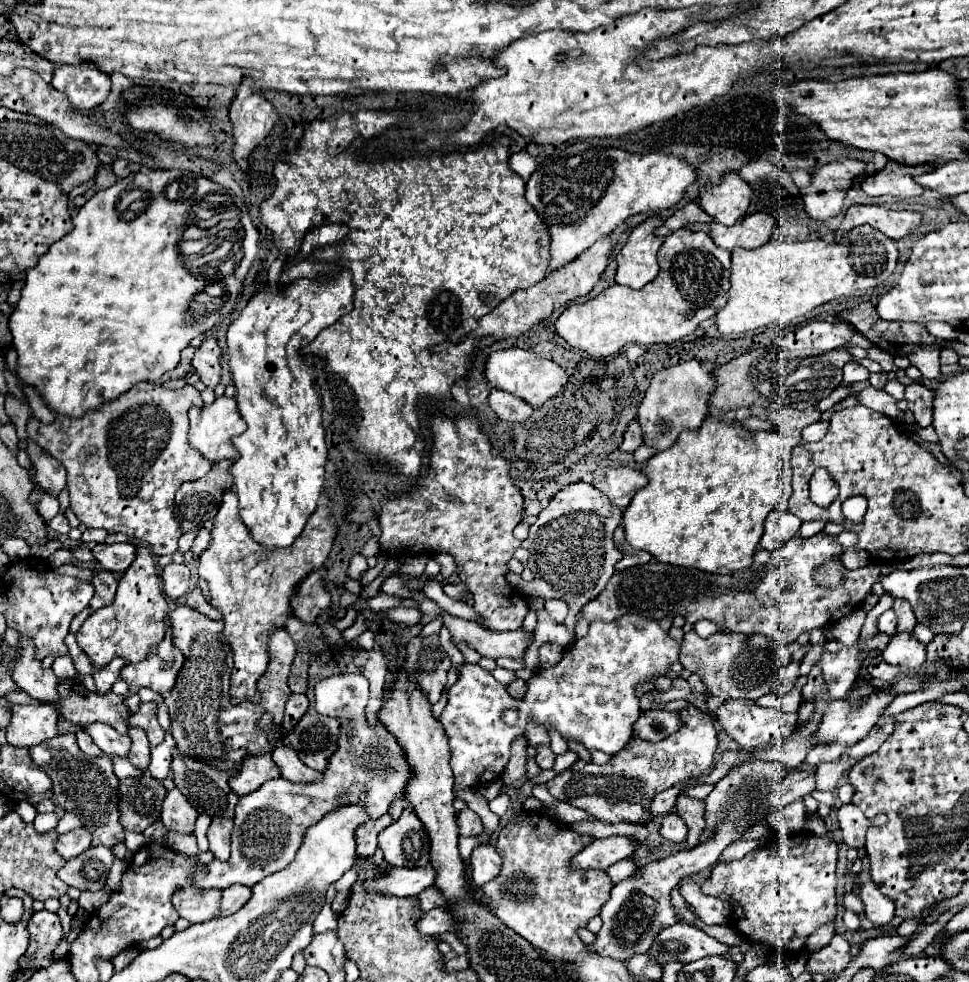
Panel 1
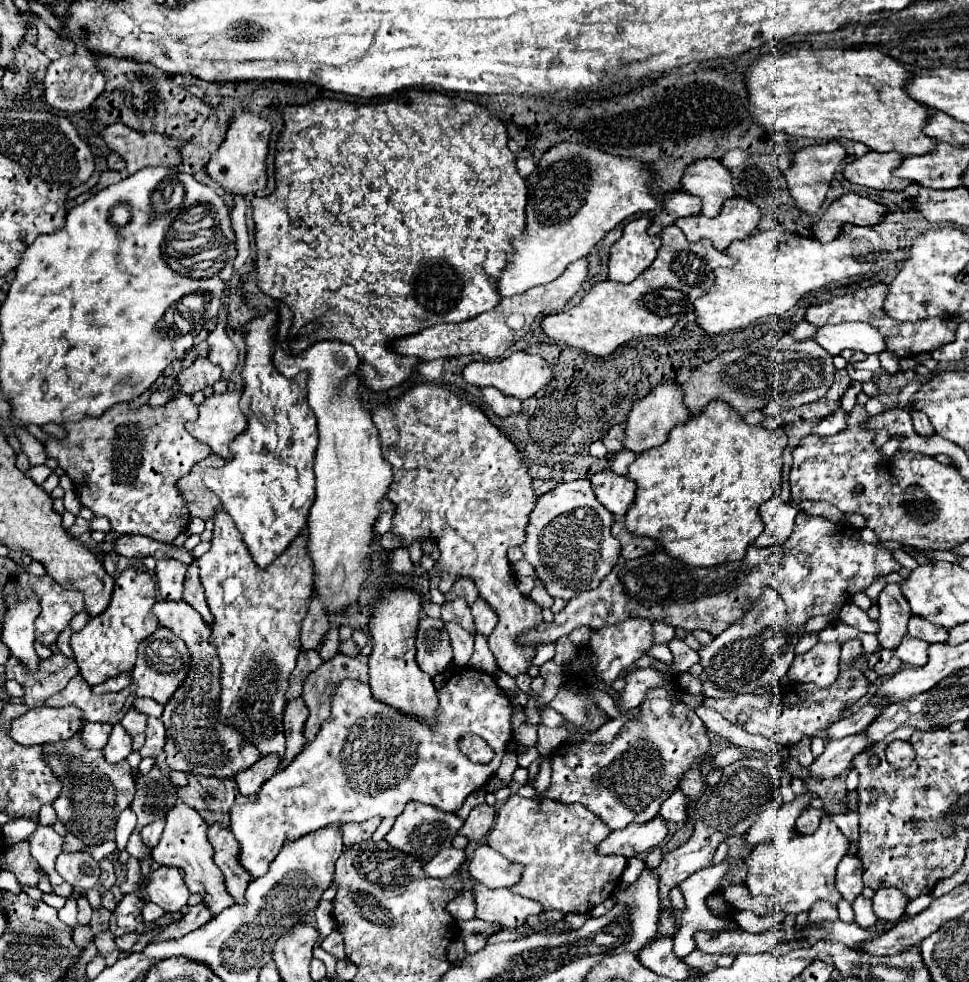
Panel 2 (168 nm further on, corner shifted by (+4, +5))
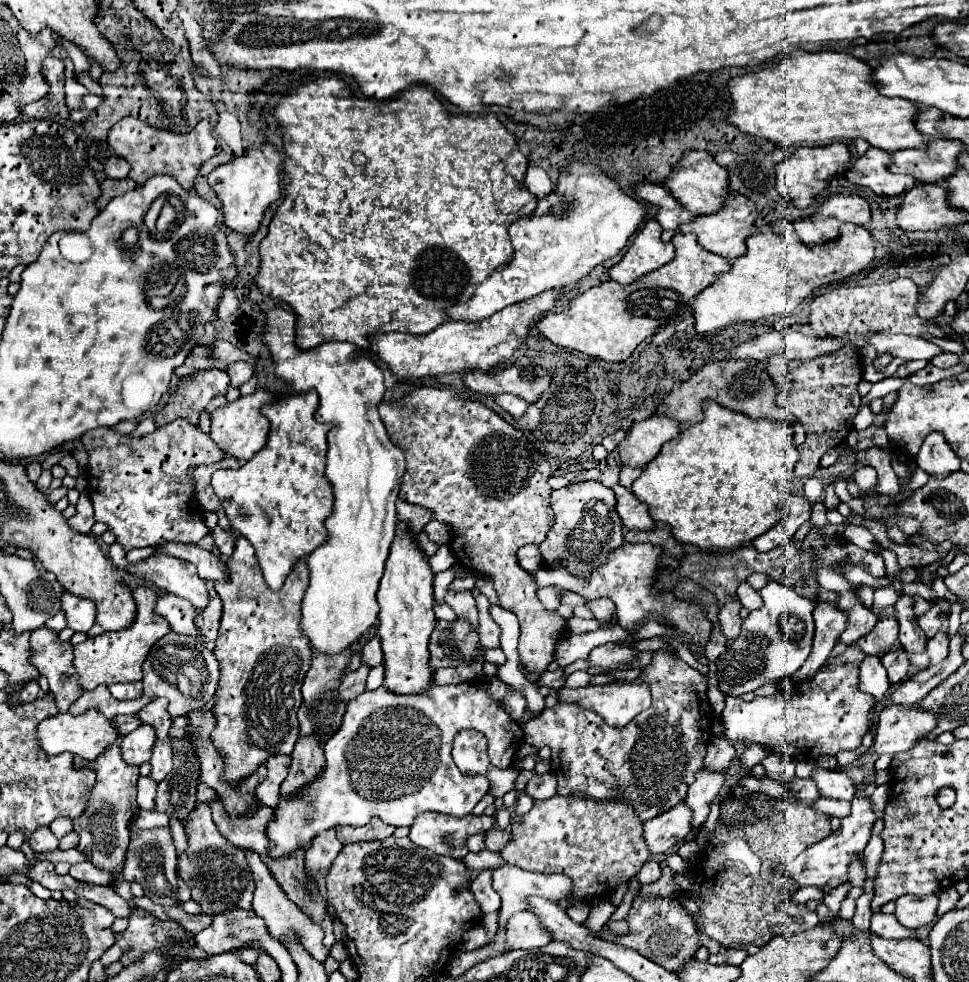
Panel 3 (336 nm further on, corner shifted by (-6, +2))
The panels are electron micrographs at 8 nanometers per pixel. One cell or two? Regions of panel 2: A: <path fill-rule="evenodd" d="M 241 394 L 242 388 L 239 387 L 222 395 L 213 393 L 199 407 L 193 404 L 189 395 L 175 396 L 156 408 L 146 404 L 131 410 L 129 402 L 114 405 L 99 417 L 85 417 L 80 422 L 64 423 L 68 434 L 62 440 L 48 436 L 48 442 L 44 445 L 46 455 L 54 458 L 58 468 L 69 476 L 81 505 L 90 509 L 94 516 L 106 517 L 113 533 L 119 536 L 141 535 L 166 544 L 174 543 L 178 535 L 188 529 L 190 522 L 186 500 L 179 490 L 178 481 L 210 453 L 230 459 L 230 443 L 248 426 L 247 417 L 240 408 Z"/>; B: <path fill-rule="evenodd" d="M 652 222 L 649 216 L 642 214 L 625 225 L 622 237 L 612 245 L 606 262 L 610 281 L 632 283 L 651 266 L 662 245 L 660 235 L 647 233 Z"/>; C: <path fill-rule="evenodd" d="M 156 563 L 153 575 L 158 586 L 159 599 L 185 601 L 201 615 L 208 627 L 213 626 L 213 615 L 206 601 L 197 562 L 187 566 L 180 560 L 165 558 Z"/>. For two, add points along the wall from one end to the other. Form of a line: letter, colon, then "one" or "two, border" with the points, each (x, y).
A: two, border (198, 407), (197, 417), (190, 421), (185, 428), (212, 452)
B: one
C: two, border (188, 566), (184, 576), (182, 599)

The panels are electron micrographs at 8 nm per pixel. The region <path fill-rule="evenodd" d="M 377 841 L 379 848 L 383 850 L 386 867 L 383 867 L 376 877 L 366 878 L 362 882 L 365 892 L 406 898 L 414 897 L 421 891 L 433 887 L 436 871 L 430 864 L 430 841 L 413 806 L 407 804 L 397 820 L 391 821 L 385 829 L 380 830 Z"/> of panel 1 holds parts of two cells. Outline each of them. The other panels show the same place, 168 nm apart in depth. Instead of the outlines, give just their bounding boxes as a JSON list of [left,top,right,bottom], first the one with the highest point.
[[377,804,430,867],[362,863,436,898]]

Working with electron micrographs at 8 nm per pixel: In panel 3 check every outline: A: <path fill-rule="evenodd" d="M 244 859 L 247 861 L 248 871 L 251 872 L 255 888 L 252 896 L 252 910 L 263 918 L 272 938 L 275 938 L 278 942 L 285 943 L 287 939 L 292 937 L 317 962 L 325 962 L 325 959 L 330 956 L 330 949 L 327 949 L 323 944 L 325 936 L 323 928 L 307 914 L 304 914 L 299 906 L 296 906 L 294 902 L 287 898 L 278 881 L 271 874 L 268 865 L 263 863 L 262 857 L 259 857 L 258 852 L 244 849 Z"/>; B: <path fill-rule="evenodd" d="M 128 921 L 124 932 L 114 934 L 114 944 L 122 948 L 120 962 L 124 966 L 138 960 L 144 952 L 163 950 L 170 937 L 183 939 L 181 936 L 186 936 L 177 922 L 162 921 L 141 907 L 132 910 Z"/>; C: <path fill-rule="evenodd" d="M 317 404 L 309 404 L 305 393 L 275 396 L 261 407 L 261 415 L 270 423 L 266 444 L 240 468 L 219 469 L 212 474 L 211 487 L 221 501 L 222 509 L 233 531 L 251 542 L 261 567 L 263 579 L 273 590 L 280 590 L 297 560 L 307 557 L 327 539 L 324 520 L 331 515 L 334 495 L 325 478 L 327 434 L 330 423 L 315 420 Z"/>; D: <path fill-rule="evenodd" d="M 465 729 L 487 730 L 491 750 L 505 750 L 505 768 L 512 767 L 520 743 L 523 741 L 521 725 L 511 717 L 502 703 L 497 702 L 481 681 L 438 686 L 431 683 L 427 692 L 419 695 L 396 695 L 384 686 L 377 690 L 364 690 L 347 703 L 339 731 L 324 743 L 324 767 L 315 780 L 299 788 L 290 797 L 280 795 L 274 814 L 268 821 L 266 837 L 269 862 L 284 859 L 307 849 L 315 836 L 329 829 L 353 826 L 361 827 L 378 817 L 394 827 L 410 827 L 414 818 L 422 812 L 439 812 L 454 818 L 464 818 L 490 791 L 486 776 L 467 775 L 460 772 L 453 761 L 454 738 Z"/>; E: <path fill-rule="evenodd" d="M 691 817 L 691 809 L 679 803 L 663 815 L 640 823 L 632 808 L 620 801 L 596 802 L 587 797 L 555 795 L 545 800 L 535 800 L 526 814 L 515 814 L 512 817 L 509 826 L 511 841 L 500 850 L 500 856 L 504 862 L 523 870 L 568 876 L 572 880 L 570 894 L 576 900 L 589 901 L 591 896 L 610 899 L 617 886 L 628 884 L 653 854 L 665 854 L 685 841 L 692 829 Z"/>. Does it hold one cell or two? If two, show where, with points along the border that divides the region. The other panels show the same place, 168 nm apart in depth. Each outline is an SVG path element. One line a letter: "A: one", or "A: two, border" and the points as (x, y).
A: one
B: one
C: one
D: one
E: two, border (643, 823), (642, 839), (646, 848), (652, 854)

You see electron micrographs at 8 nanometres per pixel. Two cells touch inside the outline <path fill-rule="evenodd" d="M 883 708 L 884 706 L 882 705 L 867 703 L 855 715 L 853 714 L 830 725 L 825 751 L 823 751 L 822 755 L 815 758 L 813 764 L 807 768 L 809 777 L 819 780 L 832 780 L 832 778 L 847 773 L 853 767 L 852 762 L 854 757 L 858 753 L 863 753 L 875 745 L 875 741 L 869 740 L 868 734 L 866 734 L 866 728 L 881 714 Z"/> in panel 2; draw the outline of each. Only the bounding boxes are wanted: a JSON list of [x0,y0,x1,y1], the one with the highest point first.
[[828,704,884,740],[807,730,875,780]]

